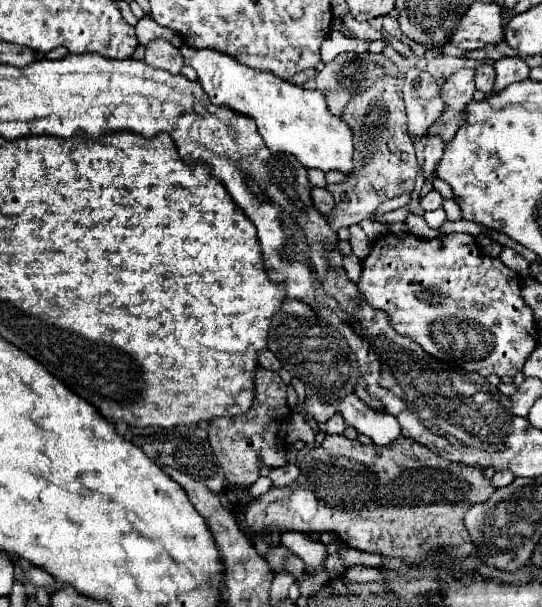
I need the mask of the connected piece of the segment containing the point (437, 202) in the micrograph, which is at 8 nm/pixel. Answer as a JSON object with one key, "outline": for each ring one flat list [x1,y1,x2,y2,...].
{"outline":[[431,190,429,194,425,194,421,198,421,208,423,210,437,210,437,208,441,208,441,204,443,204,443,196,437,190]]}

